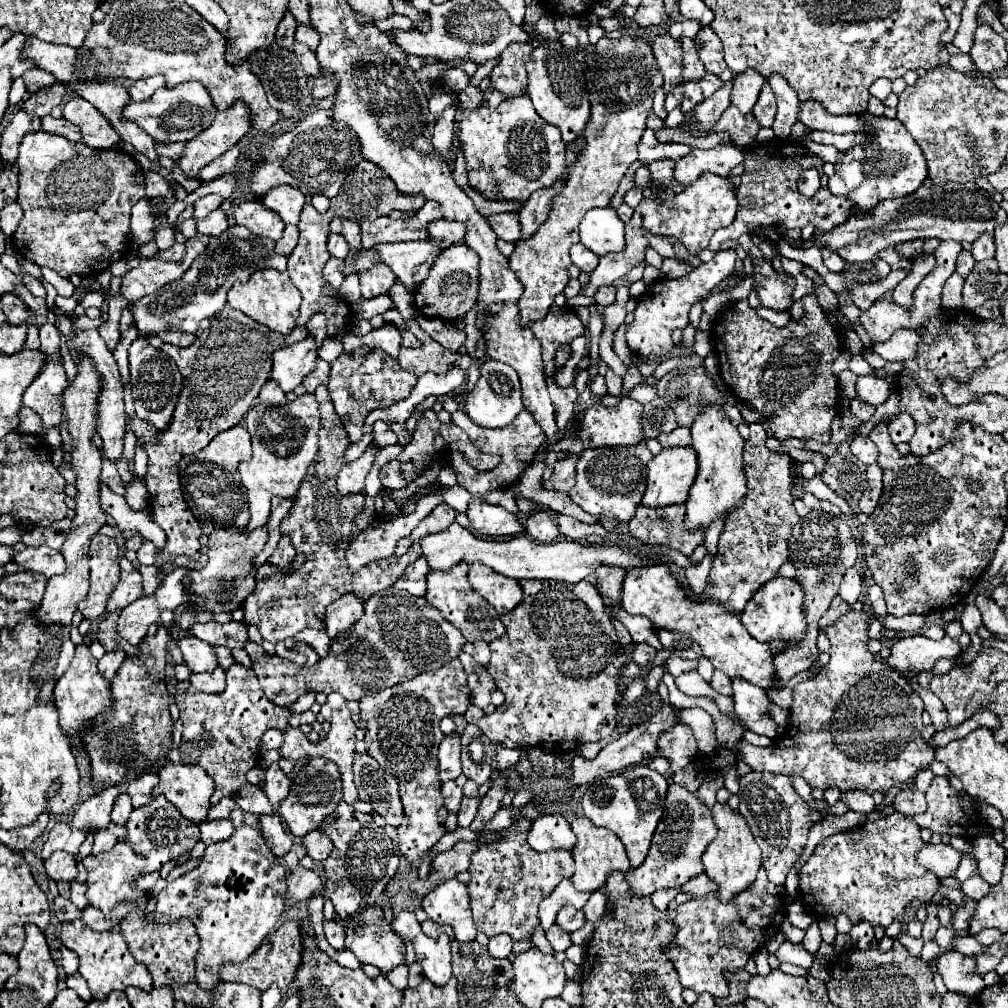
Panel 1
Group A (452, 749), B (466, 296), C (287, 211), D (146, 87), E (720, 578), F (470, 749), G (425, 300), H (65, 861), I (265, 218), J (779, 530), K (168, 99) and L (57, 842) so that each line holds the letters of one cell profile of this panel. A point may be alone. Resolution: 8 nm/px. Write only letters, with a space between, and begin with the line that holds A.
A
B G
C
D
E J
F
H
I
K
L

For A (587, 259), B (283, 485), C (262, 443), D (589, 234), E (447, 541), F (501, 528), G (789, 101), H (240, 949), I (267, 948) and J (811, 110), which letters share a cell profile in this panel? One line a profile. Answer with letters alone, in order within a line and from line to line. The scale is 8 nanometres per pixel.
A
B C
D
E
F
G
H
I
J

